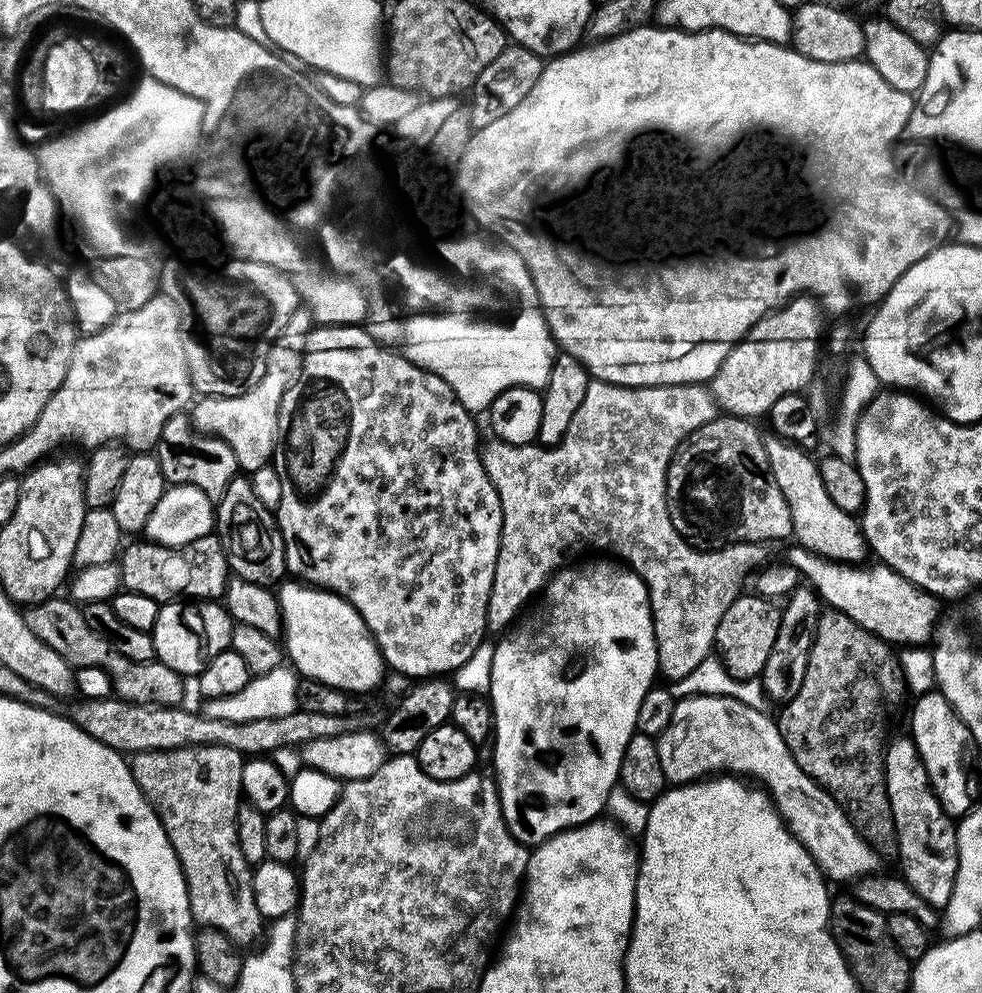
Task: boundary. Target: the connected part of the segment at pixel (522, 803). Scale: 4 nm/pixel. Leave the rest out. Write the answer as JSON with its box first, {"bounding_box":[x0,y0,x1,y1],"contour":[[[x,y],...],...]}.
{"bounding_box":[487,558,660,846],"contour":[[[596,558],[600,560],[592,560],[589,564],[576,564],[573,568],[569,566],[561,567],[559,570],[551,573],[550,579],[546,584],[548,593],[544,596],[544,624],[548,629],[544,632],[544,640],[535,640],[532,636],[520,636],[515,640],[514,637],[504,634],[499,637],[500,641],[495,641],[492,649],[492,681],[487,690],[487,695],[490,697],[490,709],[492,711],[492,725],[496,737],[492,740],[492,764],[496,767],[494,771],[494,779],[496,789],[500,795],[500,809],[504,815],[506,826],[510,830],[510,834],[519,844],[525,846],[535,846],[543,844],[544,841],[556,836],[559,832],[565,832],[567,828],[576,828],[579,824],[589,824],[592,820],[597,819],[607,809],[608,797],[612,795],[617,787],[620,778],[620,767],[622,766],[622,754],[626,754],[626,746],[630,742],[630,738],[637,733],[636,723],[638,722],[638,706],[642,706],[642,698],[646,698],[646,694],[657,683],[655,672],[660,666],[658,662],[658,650],[656,649],[656,639],[654,638],[654,622],[652,621],[652,611],[650,610],[650,602],[648,601],[648,587],[642,582],[640,575],[623,563],[617,562],[615,559]]]}

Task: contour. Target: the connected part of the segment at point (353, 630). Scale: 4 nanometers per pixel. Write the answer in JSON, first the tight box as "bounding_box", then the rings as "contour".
{"bounding_box":[278,582,386,694],"contour":[[[304,582],[288,583],[279,585],[278,599],[282,640],[291,667],[301,677],[340,688],[349,694],[379,689],[386,675],[384,657],[358,610],[354,610],[349,600],[343,600],[331,590]]]}

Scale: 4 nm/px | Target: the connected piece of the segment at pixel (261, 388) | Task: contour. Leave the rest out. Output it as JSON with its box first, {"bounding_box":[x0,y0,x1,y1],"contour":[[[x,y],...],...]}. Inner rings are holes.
{"bounding_box":[191,306,314,473],"contour":[[[298,306],[294,314],[290,314],[290,322],[286,322],[282,334],[272,345],[266,370],[253,388],[228,394],[232,396],[208,396],[200,401],[197,399],[191,405],[192,427],[201,434],[221,441],[225,449],[229,448],[236,455],[236,460],[245,468],[245,473],[256,472],[263,464],[267,465],[271,461],[282,398],[302,370],[308,347],[308,335],[311,334],[313,327],[314,317],[311,311],[307,307]]]}

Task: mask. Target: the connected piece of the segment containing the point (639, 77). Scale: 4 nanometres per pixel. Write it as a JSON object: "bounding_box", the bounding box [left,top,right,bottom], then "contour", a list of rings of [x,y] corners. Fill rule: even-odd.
{"bounding_box":[512,26,954,388],"contour":[[[632,26],[627,30],[618,32],[614,36],[597,39],[596,44],[589,48],[577,47],[571,52],[565,52],[555,58],[549,59],[541,67],[540,77],[530,90],[526,103],[523,105],[524,121],[512,140],[512,172],[516,175],[516,196],[524,207],[524,224],[528,227],[528,244],[532,249],[523,253],[525,264],[528,265],[528,273],[534,282],[536,296],[540,299],[540,307],[548,312],[548,328],[556,335],[556,340],[561,344],[567,355],[573,356],[575,360],[588,371],[589,377],[621,384],[627,388],[657,388],[663,384],[704,384],[711,381],[712,377],[719,372],[726,354],[732,349],[733,344],[739,344],[751,333],[752,327],[764,317],[767,312],[774,312],[789,300],[807,294],[809,297],[818,298],[819,303],[825,309],[832,312],[840,312],[844,304],[852,300],[852,292],[860,300],[875,305],[884,299],[884,295],[892,289],[894,282],[910,270],[926,254],[941,247],[949,239],[953,231],[953,221],[940,216],[940,205],[950,208],[954,204],[954,196],[948,186],[946,174],[941,162],[932,152],[931,146],[924,139],[924,126],[932,122],[931,117],[918,106],[917,101],[911,95],[902,90],[894,90],[886,82],[882,82],[882,74],[874,70],[868,61],[861,58],[850,62],[814,62],[806,58],[801,52],[797,52],[791,46],[783,44],[766,44],[759,40],[750,40],[742,36],[736,36],[732,32],[721,32],[718,28],[710,28],[703,32],[685,32],[679,28],[644,28],[648,26]]]}

